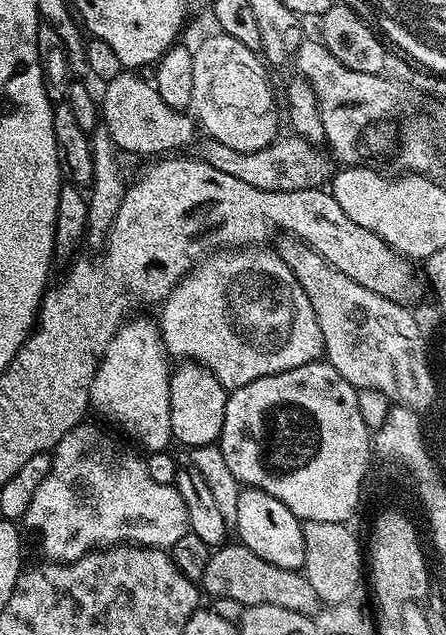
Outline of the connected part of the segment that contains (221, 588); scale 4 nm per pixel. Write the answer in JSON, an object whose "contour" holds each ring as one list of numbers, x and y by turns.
{"contour":[[227,542,220,548,215,548,208,558,208,566,204,570,204,578,200,588,210,598,236,598,243,606,251,604,267,604,268,606,284,606,284,610,296,610,309,616,317,613,320,603,317,592,312,588,312,582,301,572,280,570,280,566,272,566,272,562,264,562,252,554,240,542]]}

